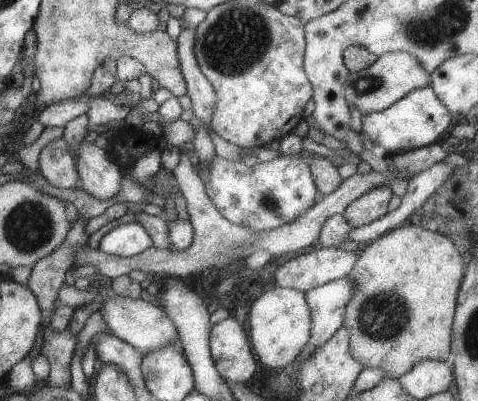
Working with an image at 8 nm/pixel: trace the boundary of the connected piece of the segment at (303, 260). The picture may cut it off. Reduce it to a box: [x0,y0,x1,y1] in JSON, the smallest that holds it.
[275,247,359,293]

